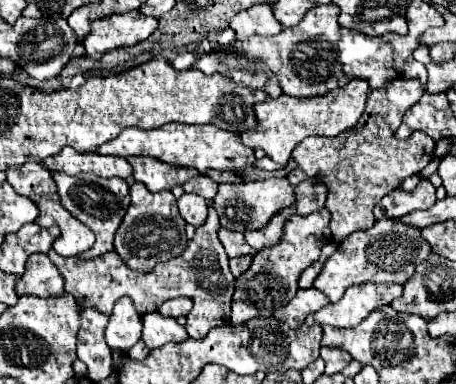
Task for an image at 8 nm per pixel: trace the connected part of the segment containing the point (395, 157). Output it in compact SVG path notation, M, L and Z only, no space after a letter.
M396 79L396 83L390 83L388 89L384 91L372 91L368 95L366 101L366 109L362 113L362 119L356 123L354 129L348 129L336 137L308 137L304 141L300 141L296 145L296 149L292 151L292 157L296 159L296 167L288 173L288 181L292 185L310 179L310 177L320 177L326 185L328 185L328 199L326 199L326 207L332 213L332 221L330 221L330 229L332 229L332 237L336 243L340 243L342 239L346 239L350 233L354 231L366 231L370 229L376 221L372 215L374 205L392 189L396 189L406 177L420 173L430 161L432 161L432 153L434 153L434 141L426 133L415 131L415 135L410 135L404 141L394 139L394 131L398 129L398 123L402 121L402 115L422 97L424 87L416 81L416 79Z

